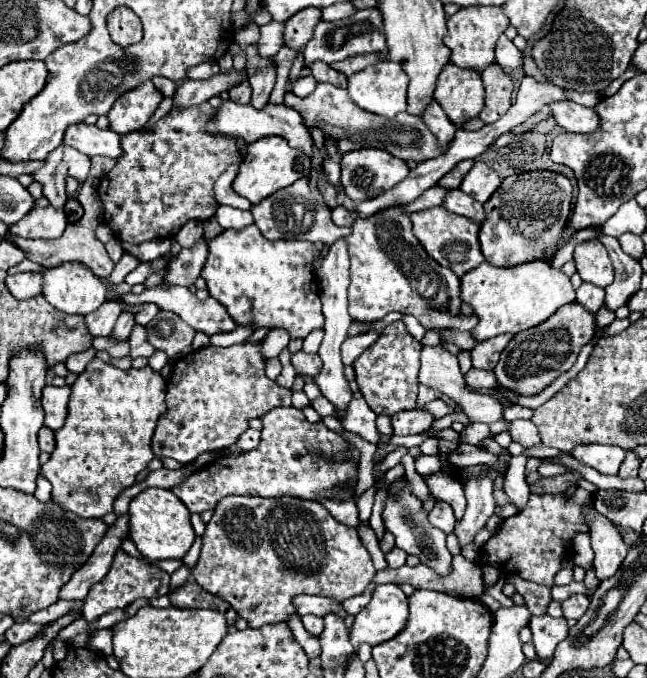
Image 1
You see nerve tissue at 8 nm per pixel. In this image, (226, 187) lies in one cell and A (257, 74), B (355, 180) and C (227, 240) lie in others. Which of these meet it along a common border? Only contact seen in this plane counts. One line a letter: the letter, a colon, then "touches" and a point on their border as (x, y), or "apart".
A: apart
B: apart
C: apart

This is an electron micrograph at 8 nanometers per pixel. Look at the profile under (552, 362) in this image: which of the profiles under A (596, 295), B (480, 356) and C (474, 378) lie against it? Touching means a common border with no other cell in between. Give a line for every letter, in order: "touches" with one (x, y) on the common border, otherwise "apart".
A: touches (584, 307)
B: touches (502, 351)
C: touches (495, 378)

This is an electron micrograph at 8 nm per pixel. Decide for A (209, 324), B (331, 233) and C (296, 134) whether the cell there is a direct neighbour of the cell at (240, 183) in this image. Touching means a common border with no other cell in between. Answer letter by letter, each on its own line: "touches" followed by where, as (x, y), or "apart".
A: apart
B: touches (280, 189)
C: touches (286, 140)

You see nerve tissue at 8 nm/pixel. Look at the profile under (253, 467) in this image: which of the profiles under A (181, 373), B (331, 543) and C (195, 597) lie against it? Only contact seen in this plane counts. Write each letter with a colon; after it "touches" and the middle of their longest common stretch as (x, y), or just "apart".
A: touches (273, 408)
B: touches (265, 497)
C: apart

